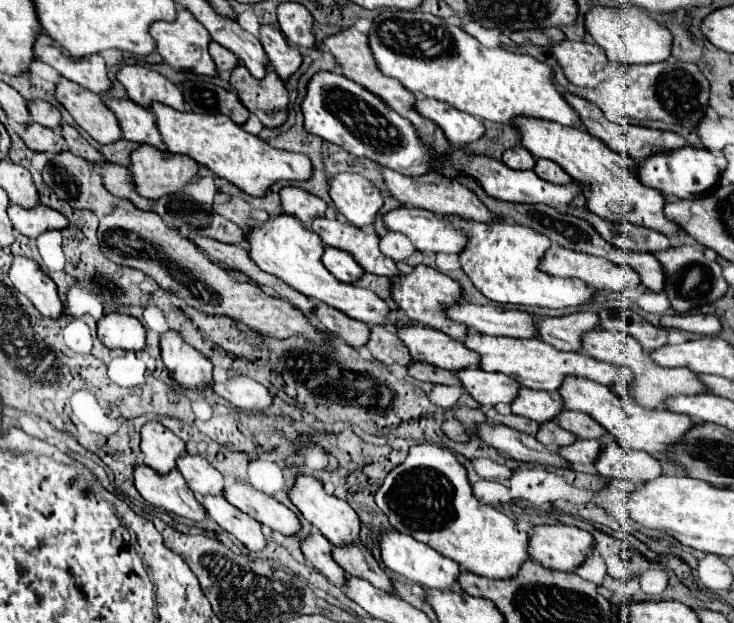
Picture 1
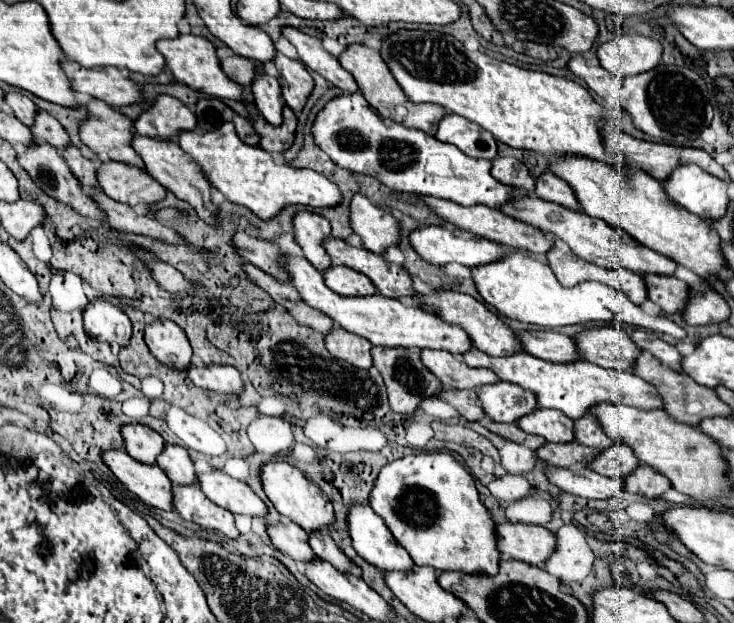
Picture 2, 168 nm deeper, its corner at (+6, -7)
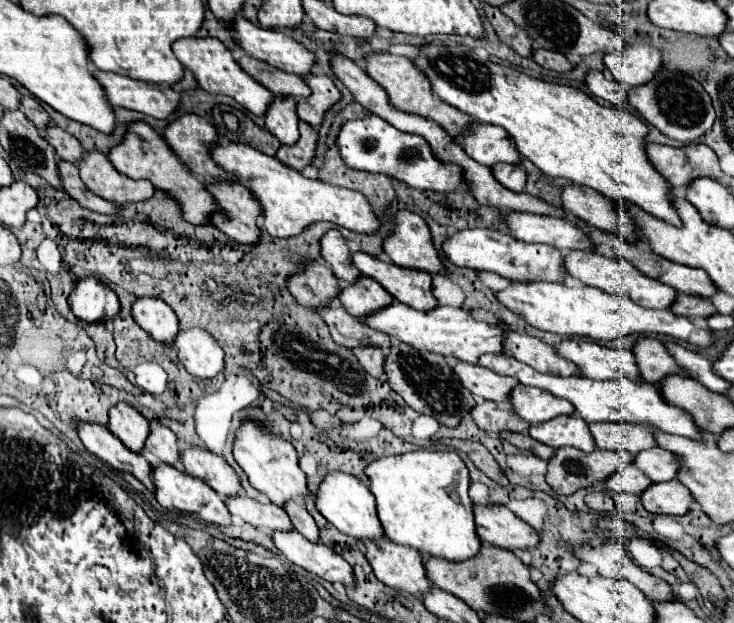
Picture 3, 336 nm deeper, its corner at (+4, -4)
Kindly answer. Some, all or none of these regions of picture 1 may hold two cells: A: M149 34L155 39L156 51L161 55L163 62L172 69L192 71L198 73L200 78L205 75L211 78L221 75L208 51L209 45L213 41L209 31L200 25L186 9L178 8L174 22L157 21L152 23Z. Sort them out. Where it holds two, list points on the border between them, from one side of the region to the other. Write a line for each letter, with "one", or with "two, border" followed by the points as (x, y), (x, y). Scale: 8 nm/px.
A: one

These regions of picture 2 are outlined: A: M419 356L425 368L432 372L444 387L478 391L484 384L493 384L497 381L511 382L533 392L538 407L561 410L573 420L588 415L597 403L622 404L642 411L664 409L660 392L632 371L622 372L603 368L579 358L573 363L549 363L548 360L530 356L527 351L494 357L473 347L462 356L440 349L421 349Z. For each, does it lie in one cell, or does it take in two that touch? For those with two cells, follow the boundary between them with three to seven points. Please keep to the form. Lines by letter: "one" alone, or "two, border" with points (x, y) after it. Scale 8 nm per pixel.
A: two, border (461, 356), (468, 365), (490, 369), (498, 380)

